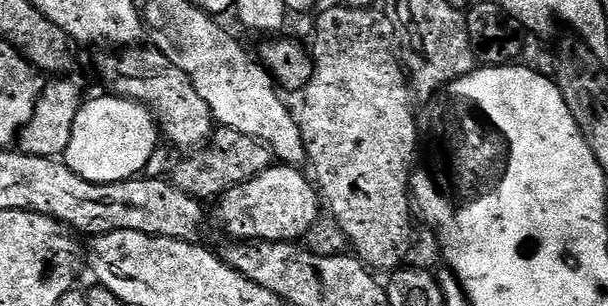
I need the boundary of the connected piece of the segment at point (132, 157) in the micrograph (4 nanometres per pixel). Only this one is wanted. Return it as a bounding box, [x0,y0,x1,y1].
[64,96,160,182]

